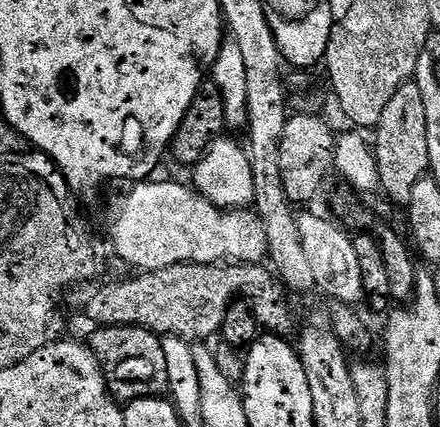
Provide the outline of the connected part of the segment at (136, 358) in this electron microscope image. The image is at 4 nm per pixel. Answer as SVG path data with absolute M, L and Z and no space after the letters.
M107 325L94 328L93 338L87 341L105 376L110 394L118 402L128 403L144 397L168 394L167 360L164 359L162 338L150 329L138 325Z

